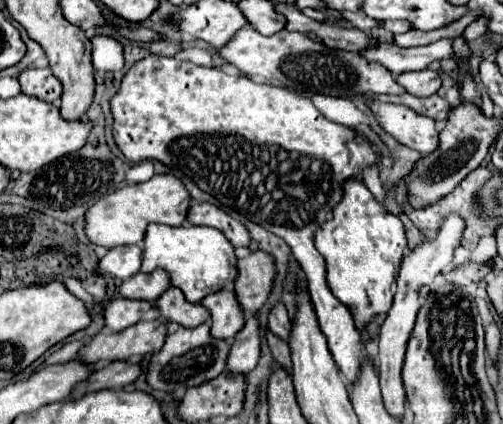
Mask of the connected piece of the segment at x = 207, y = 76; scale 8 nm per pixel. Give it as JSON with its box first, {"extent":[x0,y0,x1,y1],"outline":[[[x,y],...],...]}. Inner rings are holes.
{"extent":[111,55,379,381],"outline":[[[149,55],[127,71],[117,95],[111,99],[111,109],[115,117],[113,137],[129,161],[139,163],[157,159],[167,167],[181,171],[203,191],[217,197],[225,207],[245,215],[249,221],[259,223],[289,243],[293,257],[307,275],[307,293],[319,327],[327,337],[329,351],[343,375],[349,381],[355,381],[361,361],[369,351],[361,341],[361,333],[355,329],[347,307],[335,301],[329,291],[325,261],[315,249],[315,229],[331,219],[335,205],[343,199],[343,183],[361,179],[363,169],[379,165],[373,145],[367,139],[357,143],[361,135],[355,129],[327,121],[305,95],[269,83],[255,83],[247,75],[227,75],[217,67],[201,67],[191,61],[159,55]]]}

